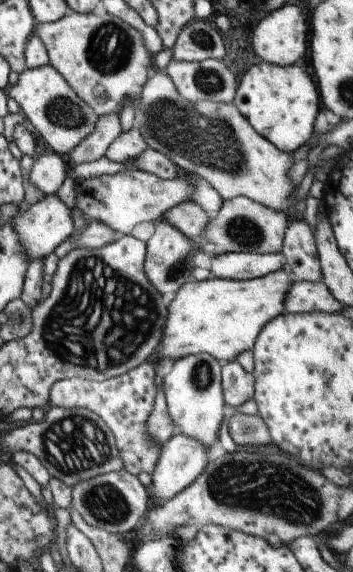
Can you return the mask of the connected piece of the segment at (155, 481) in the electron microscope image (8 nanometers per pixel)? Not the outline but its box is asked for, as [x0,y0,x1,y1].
[147,434,209,503]

